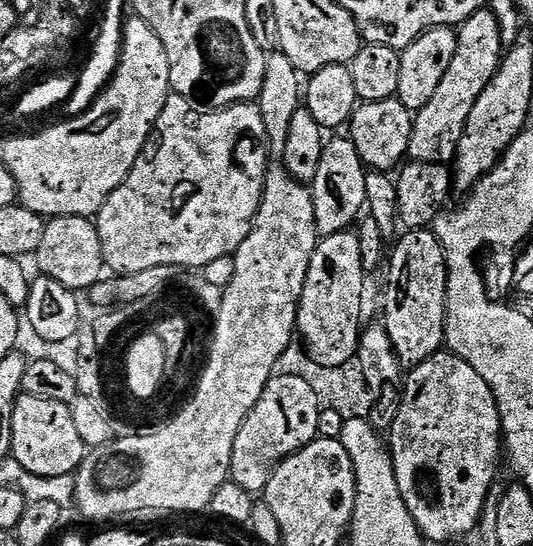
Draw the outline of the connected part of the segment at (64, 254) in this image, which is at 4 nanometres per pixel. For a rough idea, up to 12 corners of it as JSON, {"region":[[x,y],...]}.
{"region":[[49,220],[38,271],[75,293],[103,278],[95,224]]}

